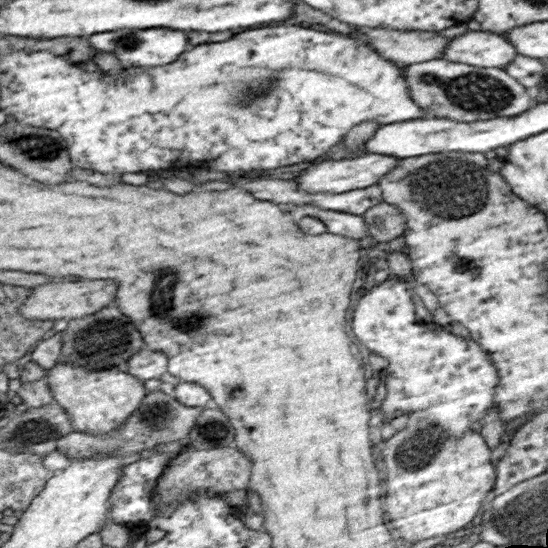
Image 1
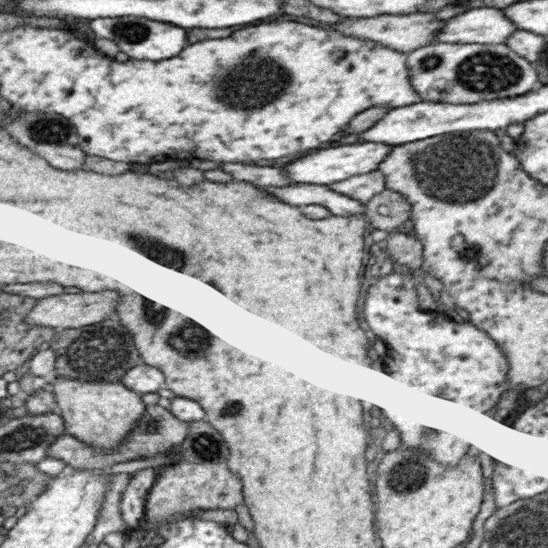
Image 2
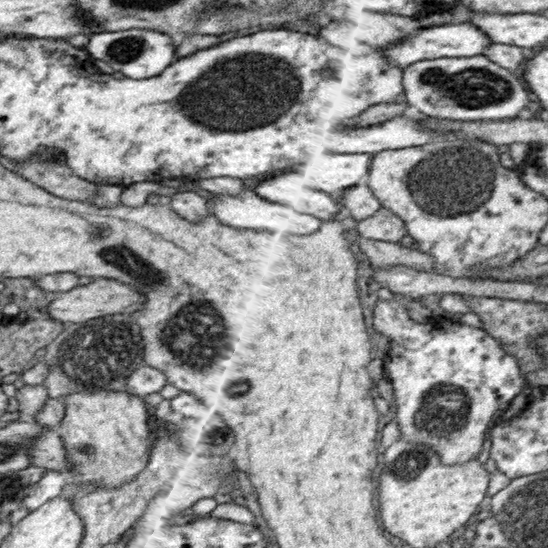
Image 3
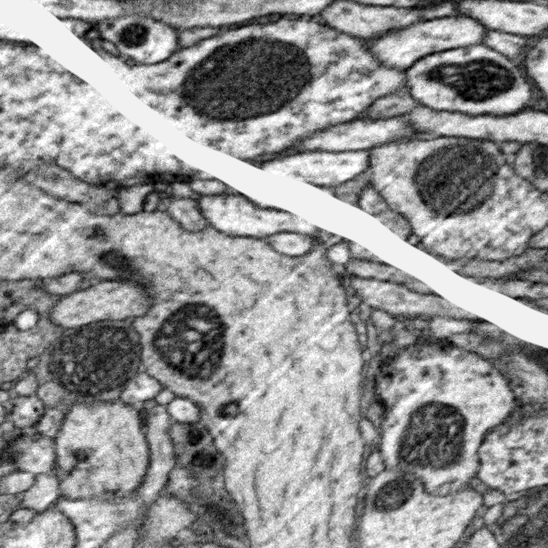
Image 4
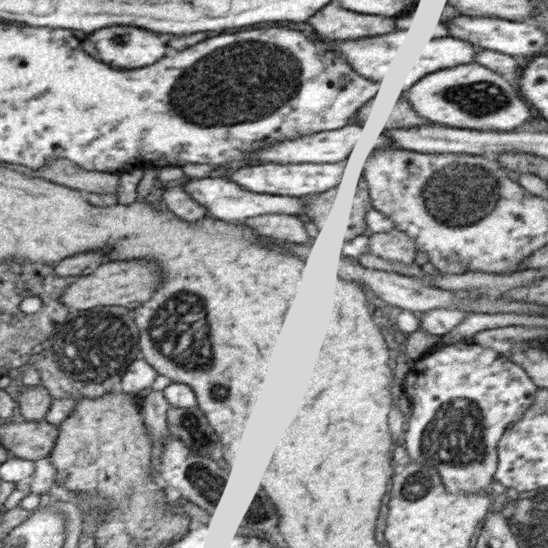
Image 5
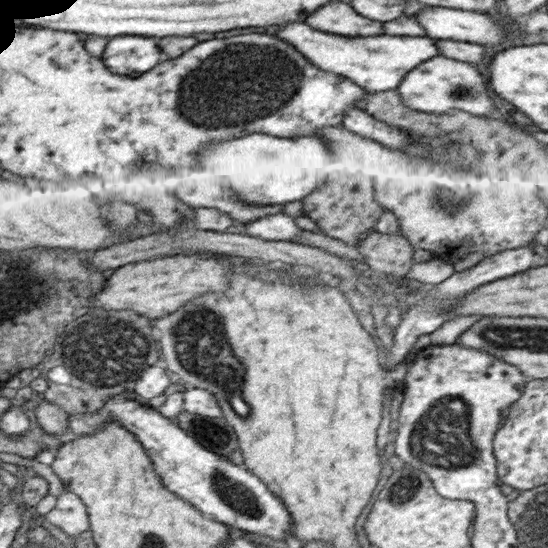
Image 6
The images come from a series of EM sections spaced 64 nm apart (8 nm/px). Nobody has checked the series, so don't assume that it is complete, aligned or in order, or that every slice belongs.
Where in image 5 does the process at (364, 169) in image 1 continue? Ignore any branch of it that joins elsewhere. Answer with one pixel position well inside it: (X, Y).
(299, 180)

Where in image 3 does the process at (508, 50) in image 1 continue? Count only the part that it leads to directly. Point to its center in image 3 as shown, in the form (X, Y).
(466, 40)

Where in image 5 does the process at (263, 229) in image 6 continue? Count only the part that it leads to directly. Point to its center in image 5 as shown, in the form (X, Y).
(290, 228)

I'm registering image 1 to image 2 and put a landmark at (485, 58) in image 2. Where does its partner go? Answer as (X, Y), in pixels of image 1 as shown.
(477, 80)

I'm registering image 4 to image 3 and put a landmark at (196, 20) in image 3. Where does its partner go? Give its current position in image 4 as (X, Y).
(201, 8)

